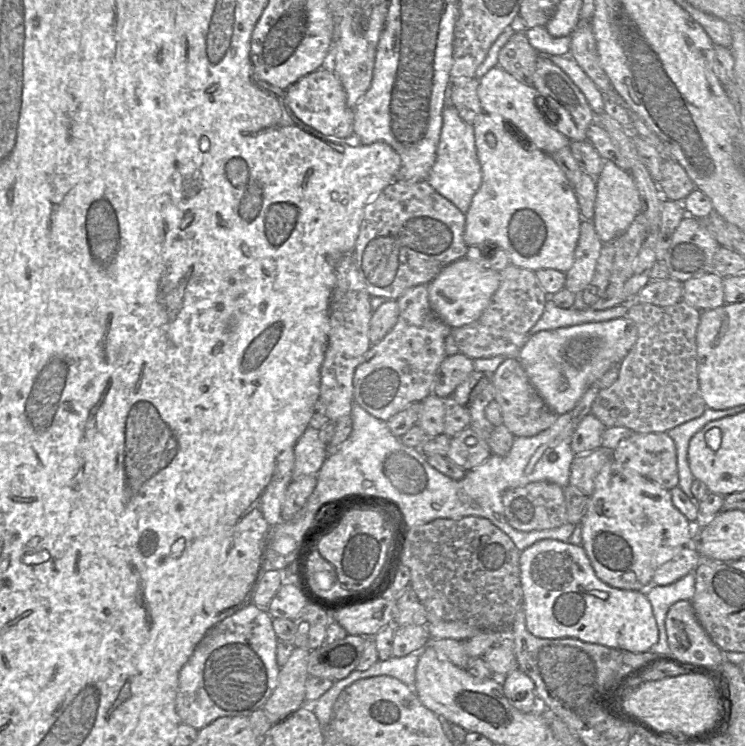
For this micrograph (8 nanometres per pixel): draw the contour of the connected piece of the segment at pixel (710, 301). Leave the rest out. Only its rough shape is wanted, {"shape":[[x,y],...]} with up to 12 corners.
{"shape":[[707,272],[683,282],[699,311],[724,305],[723,278]]}

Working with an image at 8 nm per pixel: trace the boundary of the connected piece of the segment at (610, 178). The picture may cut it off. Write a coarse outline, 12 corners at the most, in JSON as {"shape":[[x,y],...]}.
{"shape":[[605,161],[592,222],[613,242],[641,212],[630,172]]}

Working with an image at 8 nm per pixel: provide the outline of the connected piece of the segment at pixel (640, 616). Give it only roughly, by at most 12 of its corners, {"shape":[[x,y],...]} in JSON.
{"shape":[[582,546],[521,551],[526,627],[648,652],[647,596],[600,580]]}

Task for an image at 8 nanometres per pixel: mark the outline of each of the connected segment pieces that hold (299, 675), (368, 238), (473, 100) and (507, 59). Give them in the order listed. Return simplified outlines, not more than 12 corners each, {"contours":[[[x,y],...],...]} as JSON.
{"contours":[[[295,647],[262,707],[272,725],[306,704],[309,652]],[[393,181],[355,243],[370,296],[398,299],[465,258],[466,216]],[[479,79],[451,80],[451,102],[469,124],[485,113]],[[513,33],[498,66],[532,86],[540,54],[525,33]]]}

